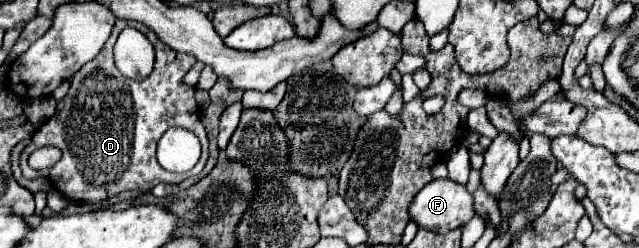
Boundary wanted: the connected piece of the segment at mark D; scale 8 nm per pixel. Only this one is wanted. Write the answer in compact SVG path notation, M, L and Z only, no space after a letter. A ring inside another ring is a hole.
M118 19L114 29L112 29L112 35L110 39L106 41L102 53L86 63L70 81L70 89L66 93L66 97L62 101L58 101L58 109L56 113L38 127L38 131L34 133L30 145L24 147L22 155L20 155L20 169L22 169L22 175L26 179L34 179L34 169L28 167L26 159L28 155L42 147L42 145L56 145L60 151L62 151L62 159L48 171L40 171L40 175L46 175L54 181L56 189L66 195L68 199L72 201L98 201L98 199L106 199L106 197L112 197L116 193L122 193L122 191L150 191L156 183L180 183L188 177L194 177L202 171L206 159L208 159L208 137L206 137L206 131L204 131L204 125L200 123L200 115L198 115L198 103L196 103L196 89L186 85L182 79L184 75L188 73L188 69L196 63L196 57L194 55L188 55L188 53L178 53L174 49L170 49L168 45L164 45L156 35L154 31L150 31L146 25L142 23L130 23L126 19ZM124 27L134 27L138 31L142 31L154 45L156 49L156 63L154 63L154 71L150 73L148 79L144 81L132 81L128 77L124 77L118 67L114 65L114 59L112 59L112 47L120 35L120 31ZM170 127L182 127L182 129L188 129L192 131L200 143L202 143L202 157L200 161L192 167L192 171L186 171L186 173L172 173L172 171L166 171L162 167L158 167L158 161L156 161L156 145L158 145L158 139L170 129Z

